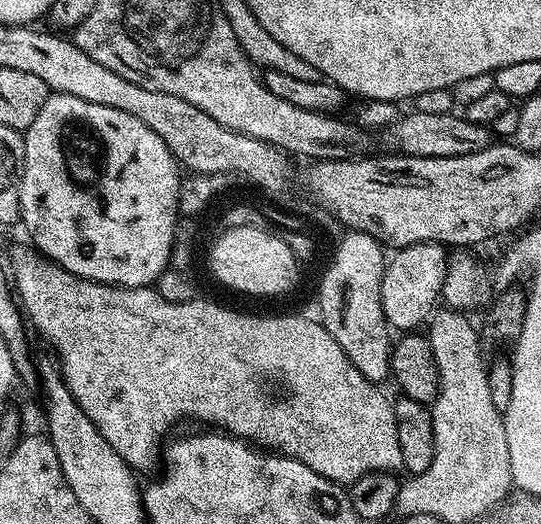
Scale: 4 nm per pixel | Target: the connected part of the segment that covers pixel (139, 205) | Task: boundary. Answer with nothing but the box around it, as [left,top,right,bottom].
[20,93,182,286]

